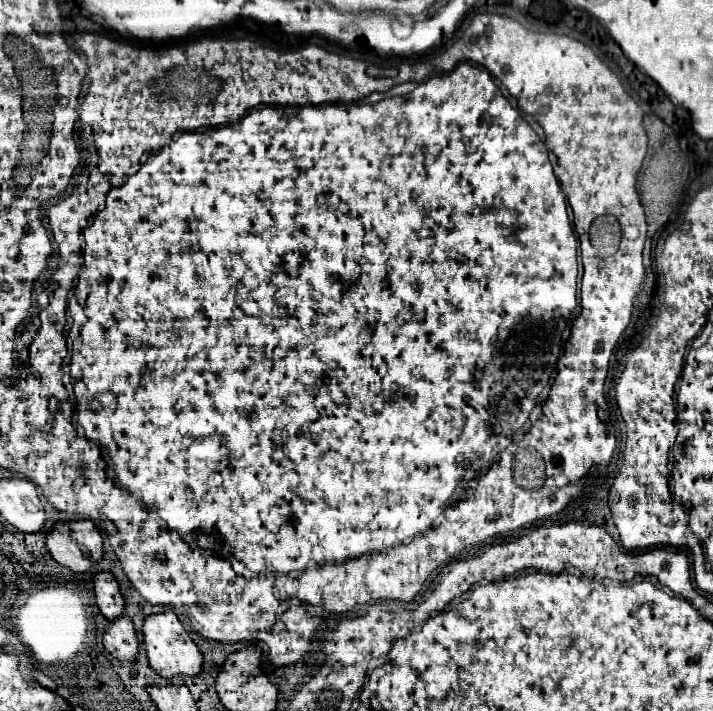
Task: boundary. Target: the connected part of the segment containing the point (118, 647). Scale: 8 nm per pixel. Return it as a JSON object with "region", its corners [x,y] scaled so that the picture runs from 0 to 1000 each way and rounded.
{"region":[[[182,868],[160,871],[151,879],[143,904],[157,924],[163,924],[168,930],[188,927],[194,918],[194,899],[191,899],[191,887],[188,887]]]}

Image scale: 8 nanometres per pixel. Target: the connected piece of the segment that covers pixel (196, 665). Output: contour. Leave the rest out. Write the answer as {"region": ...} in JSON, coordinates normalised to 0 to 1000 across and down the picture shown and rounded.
{"region":[[[241,859],[208,865],[202,871],[202,879],[199,879],[199,893],[202,893],[199,904],[202,904],[208,932],[224,952],[244,955],[247,949],[264,949],[264,952],[281,949],[283,918],[278,916],[275,904],[266,899],[266,893],[261,890],[261,885],[255,882],[255,876],[250,873],[250,868]]]}

